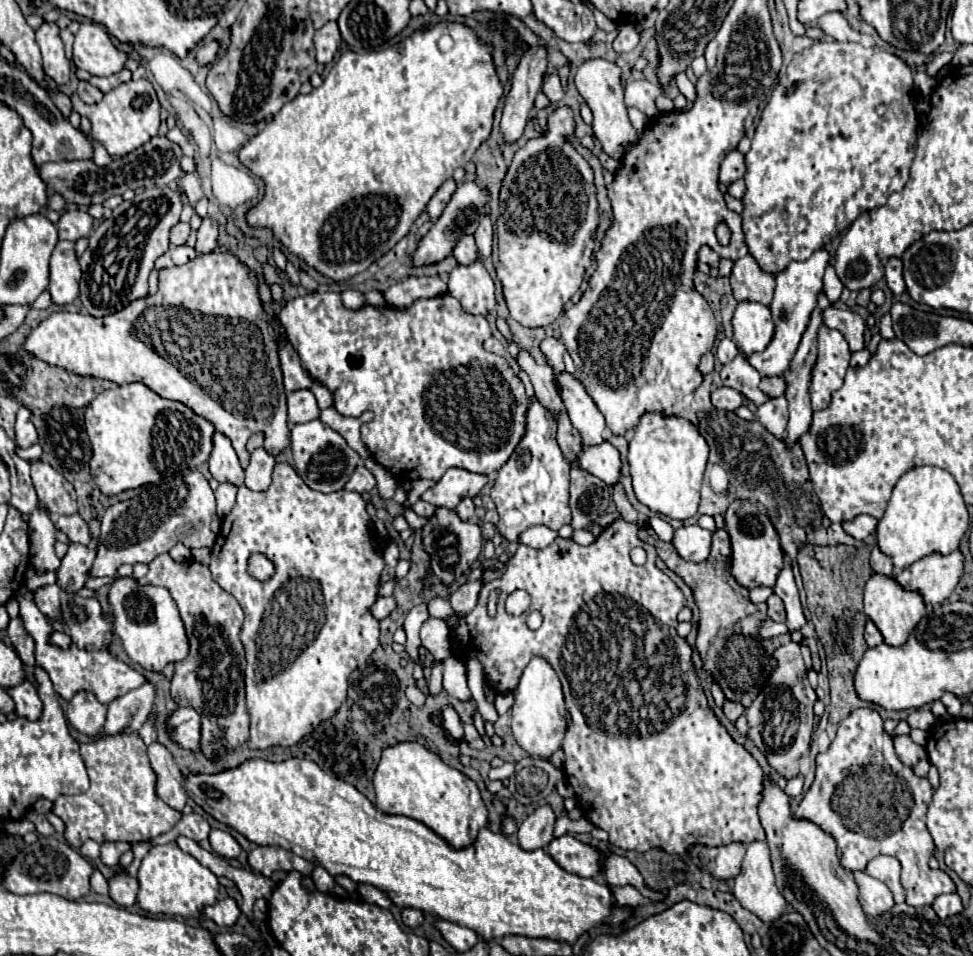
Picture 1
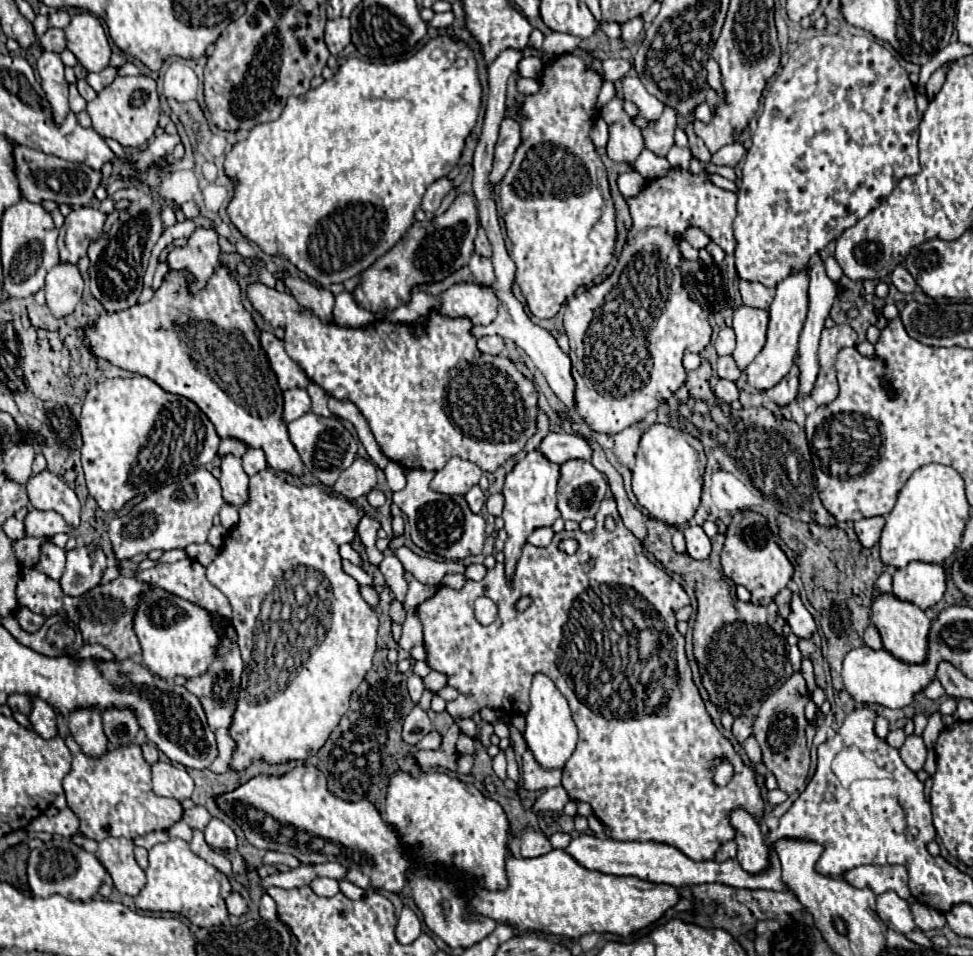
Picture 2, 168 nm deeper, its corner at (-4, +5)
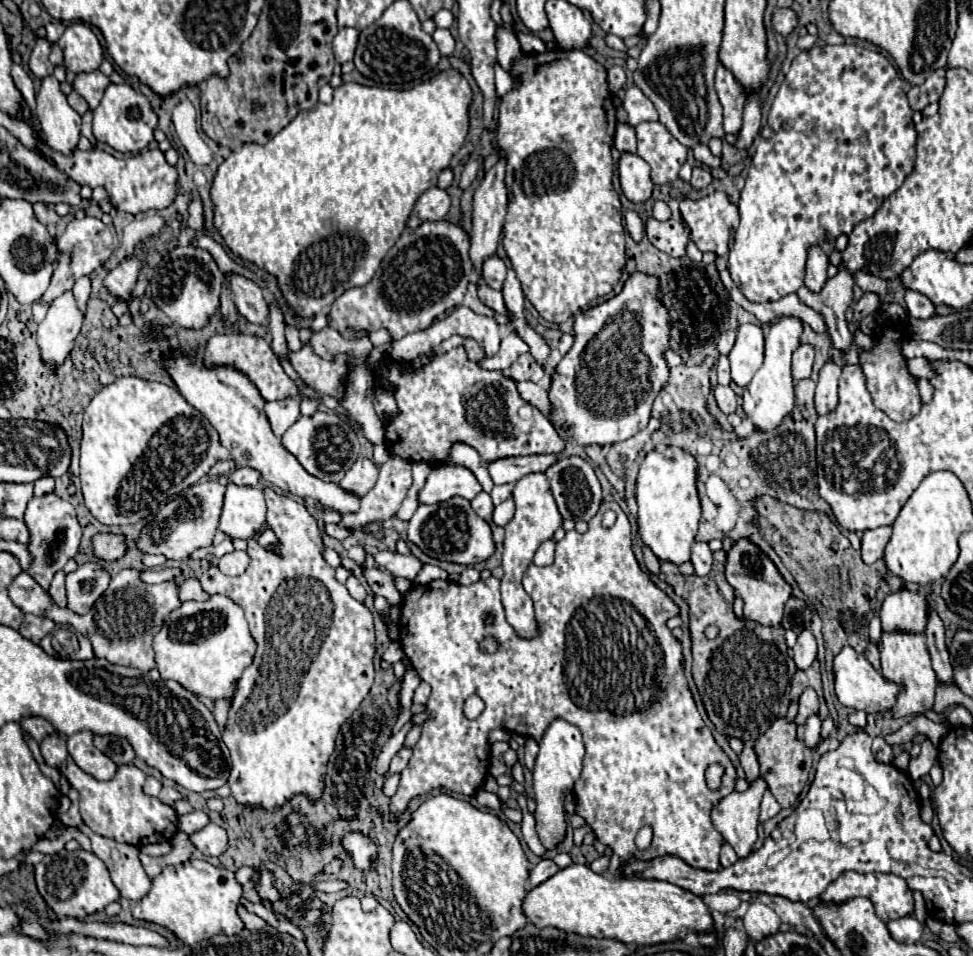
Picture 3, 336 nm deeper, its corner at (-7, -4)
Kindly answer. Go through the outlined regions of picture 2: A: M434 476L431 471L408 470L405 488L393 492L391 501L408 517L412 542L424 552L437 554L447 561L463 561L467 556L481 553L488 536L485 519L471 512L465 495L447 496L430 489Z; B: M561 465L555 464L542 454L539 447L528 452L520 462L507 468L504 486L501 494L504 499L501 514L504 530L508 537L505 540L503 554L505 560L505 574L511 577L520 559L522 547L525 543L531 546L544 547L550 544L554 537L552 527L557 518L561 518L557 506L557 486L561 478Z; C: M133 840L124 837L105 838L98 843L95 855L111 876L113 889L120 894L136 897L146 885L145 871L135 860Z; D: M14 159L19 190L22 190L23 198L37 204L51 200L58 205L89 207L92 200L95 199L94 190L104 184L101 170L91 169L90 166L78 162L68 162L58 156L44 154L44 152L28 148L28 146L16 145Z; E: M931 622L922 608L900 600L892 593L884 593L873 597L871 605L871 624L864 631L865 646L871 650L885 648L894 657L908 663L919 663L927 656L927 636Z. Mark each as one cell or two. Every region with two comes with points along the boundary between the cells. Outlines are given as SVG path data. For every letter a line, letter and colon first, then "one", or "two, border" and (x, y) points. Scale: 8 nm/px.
A: one
B: two, border (551, 527), (540, 526), (534, 529), (528, 535), (527, 542)
C: one
D: one
E: two, border (871, 622), (877, 629), (883, 646)

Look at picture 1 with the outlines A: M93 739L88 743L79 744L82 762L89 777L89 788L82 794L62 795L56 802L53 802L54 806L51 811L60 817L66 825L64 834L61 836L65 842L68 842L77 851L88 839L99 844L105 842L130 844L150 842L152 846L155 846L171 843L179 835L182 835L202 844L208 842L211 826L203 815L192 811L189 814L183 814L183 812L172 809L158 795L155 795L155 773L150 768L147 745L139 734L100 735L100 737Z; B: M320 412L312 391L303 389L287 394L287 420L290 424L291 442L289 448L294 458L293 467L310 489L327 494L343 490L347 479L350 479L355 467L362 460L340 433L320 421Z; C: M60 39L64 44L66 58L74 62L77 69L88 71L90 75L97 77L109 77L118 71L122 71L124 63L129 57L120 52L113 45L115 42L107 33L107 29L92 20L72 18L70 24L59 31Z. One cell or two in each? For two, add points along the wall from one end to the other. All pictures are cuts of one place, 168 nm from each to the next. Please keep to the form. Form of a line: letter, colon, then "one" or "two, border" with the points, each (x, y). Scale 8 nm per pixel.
A: two, border (183, 814), (168, 830), (149, 841)
B: two, border (318, 418), (304, 422), (290, 425)
C: two, border (80, 19), (77, 30), (73, 35), (71, 60)

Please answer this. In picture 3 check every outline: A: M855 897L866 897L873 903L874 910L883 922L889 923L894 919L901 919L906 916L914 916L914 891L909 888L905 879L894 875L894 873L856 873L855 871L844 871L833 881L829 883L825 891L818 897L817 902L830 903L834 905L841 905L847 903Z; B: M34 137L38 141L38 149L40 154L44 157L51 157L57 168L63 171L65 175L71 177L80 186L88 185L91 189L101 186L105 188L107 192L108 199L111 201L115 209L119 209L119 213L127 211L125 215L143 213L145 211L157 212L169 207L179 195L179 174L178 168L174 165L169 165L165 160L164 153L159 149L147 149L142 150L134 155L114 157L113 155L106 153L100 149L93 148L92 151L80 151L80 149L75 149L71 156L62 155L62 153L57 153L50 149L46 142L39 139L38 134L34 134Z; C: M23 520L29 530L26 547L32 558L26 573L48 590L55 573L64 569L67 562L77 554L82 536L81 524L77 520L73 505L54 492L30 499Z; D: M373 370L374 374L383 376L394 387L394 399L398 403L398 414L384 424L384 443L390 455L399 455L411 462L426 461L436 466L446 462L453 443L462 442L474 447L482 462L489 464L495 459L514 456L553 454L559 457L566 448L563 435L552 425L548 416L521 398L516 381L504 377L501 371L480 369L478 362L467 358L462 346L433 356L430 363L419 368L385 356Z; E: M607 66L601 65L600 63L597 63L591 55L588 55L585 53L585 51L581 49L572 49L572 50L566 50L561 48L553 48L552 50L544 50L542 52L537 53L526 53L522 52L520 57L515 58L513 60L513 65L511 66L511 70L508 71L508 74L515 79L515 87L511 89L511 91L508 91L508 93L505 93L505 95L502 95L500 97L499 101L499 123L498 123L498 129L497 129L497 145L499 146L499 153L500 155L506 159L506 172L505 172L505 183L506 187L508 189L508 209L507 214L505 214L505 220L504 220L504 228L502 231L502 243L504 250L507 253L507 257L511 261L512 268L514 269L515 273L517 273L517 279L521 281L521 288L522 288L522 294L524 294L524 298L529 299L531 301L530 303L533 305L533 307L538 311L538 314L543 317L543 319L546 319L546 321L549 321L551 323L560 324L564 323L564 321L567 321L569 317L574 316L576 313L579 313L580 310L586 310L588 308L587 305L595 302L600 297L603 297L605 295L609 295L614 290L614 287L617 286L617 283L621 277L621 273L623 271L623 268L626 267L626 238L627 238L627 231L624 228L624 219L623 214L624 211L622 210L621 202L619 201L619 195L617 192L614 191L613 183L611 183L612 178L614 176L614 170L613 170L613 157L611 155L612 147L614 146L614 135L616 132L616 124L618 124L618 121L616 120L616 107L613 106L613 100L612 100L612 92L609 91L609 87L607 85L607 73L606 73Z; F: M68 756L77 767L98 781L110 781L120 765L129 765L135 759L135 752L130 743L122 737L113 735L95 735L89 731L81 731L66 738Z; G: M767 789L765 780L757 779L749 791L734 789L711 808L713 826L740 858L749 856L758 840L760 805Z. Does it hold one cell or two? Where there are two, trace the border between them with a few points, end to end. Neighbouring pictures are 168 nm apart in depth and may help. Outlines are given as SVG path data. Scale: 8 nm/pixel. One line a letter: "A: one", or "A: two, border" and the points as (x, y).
A: one
B: one
C: one
D: one
E: one
F: two, border (94, 736), (92, 744), (117, 766)
G: one

